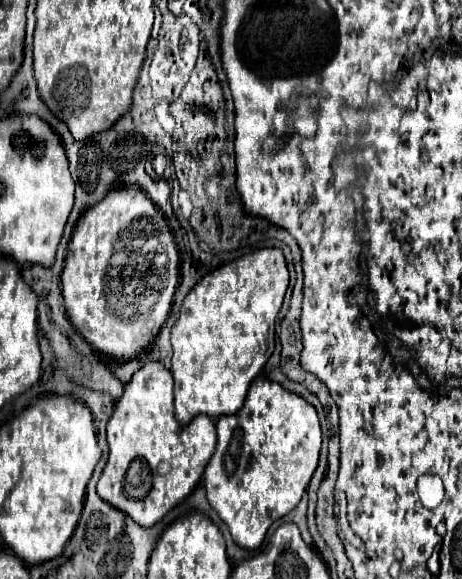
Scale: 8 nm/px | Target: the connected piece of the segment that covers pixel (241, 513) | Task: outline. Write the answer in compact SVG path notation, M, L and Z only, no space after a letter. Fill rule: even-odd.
M256 378L250 386L242 410L230 416L220 416L216 422L216 430L218 442L204 472L208 502L220 514L234 542L240 548L258 548L268 528L298 506L318 466L322 438L316 408L308 404L302 396L282 388L278 382L272 382L268 378Z

